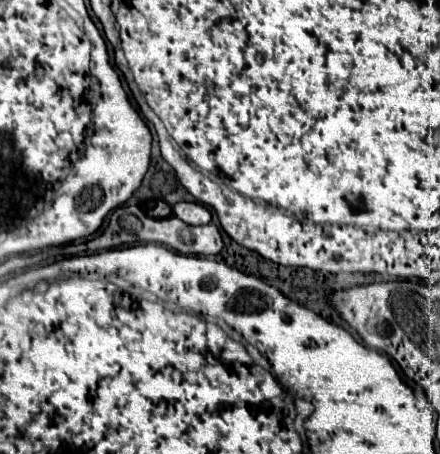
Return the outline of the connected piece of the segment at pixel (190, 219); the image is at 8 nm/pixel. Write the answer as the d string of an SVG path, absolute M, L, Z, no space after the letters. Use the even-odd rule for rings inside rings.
M178 202L172 210L186 224L208 224L212 220L212 214L208 212L208 208L196 202Z

